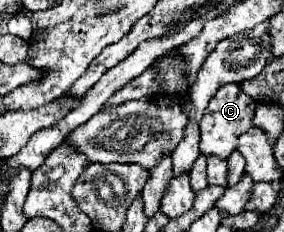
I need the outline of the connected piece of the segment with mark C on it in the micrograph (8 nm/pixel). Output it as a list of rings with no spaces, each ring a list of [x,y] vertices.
[[[226,83],[222,85],[216,95],[210,99],[210,105],[204,111],[204,117],[200,121],[200,153],[202,155],[218,155],[226,159],[234,149],[238,135],[246,133],[252,127],[252,117],[254,117],[256,103],[242,91],[238,83]]]

